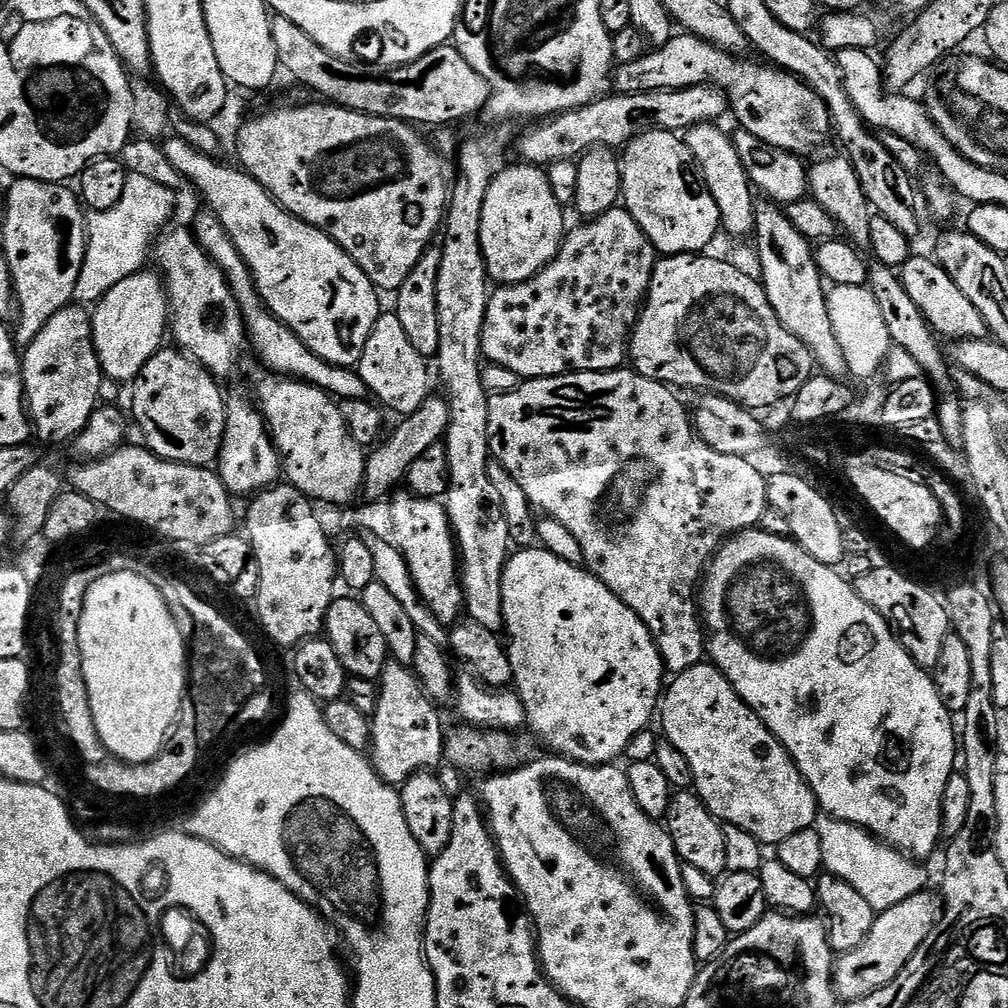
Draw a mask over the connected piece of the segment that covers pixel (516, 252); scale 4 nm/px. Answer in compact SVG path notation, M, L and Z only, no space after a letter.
M517 162L513 168L505 167L488 191L482 214L480 241L489 277L497 285L503 286L521 284L537 276L560 253L560 247L564 244L566 239L564 212L565 209L555 197L554 190L548 181L548 173L543 167L523 162Z

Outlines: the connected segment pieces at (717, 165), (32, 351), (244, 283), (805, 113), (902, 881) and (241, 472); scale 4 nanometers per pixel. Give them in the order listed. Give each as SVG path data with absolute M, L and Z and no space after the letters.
M715 123L695 124L687 129L686 143L690 154L694 154L696 164L700 167L700 174L704 177L706 186L718 205L720 227L732 236L751 237L756 231L757 197L754 195L752 183L748 180L746 166L738 158L738 152L732 145L732 136L716 128Z
M69 306L54 314L54 318L50 318L50 322L27 345L22 367L26 411L34 436L44 444L64 444L68 439L69 443L79 436L101 403L100 387L106 384L92 337L89 309Z
M205 210L196 220L194 235L196 241L204 248L204 252L214 263L223 270L232 293L236 296L237 302L244 310L246 332L250 337L250 344L256 347L260 360L265 364L267 371L272 374L283 374L288 378L295 378L304 381L305 384L314 384L317 388L336 398L346 400L363 400L369 395L368 387L364 385L359 371L350 368L339 368L336 364L326 362L318 358L307 346L304 340L298 338L291 328L285 326L276 316L268 311L261 293L257 288L256 281L252 277L252 271L248 268L242 254L236 249L236 243L232 240L227 229L224 228L219 217L212 210Z
M676 34L670 42L666 42L661 48L652 48L651 50L645 51L642 58L638 58L634 62L629 64L621 64L613 71L612 78L610 81L611 87L620 94L631 94L633 92L669 92L670 90L678 90L679 88L694 88L697 86L708 86L712 85L721 90L726 90L727 99L730 101L730 112L736 115L736 120L740 123L739 127L745 132L754 134L754 138L758 138L762 142L766 142L770 146L774 146L778 150L786 150L787 152L793 153L801 158L807 157L808 148L816 148L819 144L824 144L828 140L828 135L831 137L834 132L834 125L832 121L831 112L828 109L827 102L818 95L811 88L809 84L805 84L796 75L789 75L781 68L775 66L769 66L767 63L760 62L762 64L755 64L752 60L744 60L748 58L741 58L739 55L733 55L731 52L726 52L720 48L716 48L708 41L700 40L696 36L689 34Z
M827 814L816 817L814 825L822 840L823 871L827 875L854 886L866 902L877 912L890 910L890 906L898 906L898 902L906 902L914 894L925 891L928 876L915 859L895 849L891 844L875 837L865 828L857 824L835 820Z
M229 399L226 404L228 421L224 431L224 449L218 457L218 475L232 494L259 493L265 488L273 487L282 476L280 449L274 443L259 407L251 399L248 400Z

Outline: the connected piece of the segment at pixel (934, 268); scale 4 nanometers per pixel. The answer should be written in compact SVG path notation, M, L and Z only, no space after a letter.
M913 254L899 269L898 275L900 281L906 286L906 294L910 294L914 306L918 306L918 310L922 310L922 314L933 332L941 337L949 336L949 341L952 342L983 340L989 335L982 314L978 314L978 310L974 310L974 302L970 302L970 298L966 298L966 294L962 294L962 290L958 290L954 278L950 278L948 271L935 259L927 260L924 256Z

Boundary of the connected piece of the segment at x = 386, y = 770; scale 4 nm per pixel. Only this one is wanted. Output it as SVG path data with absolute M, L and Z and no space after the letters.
M390 662L384 667L384 675L378 681L378 701L375 703L372 722L371 759L374 761L376 773L393 786L403 786L415 772L435 769L439 760L445 759L444 741L446 727L440 721L441 709L428 692L420 685L420 679L407 664Z

